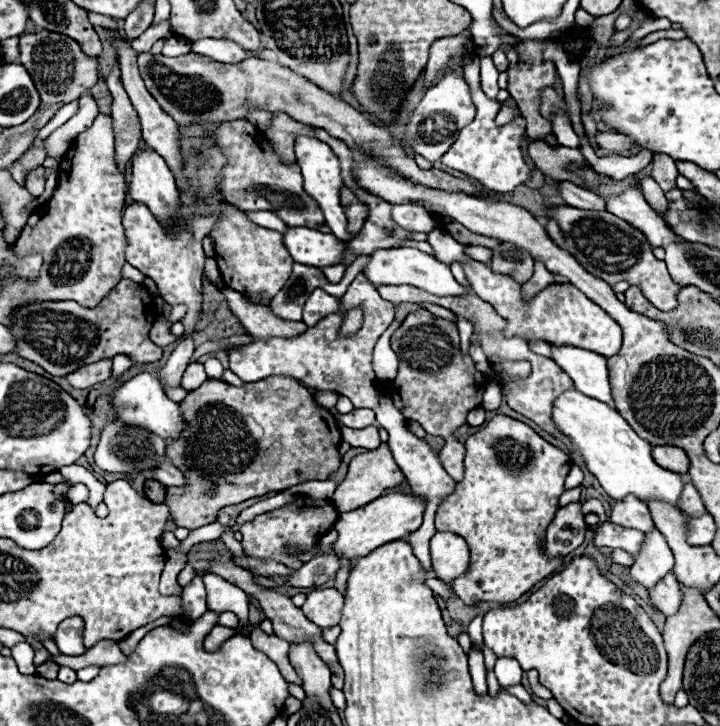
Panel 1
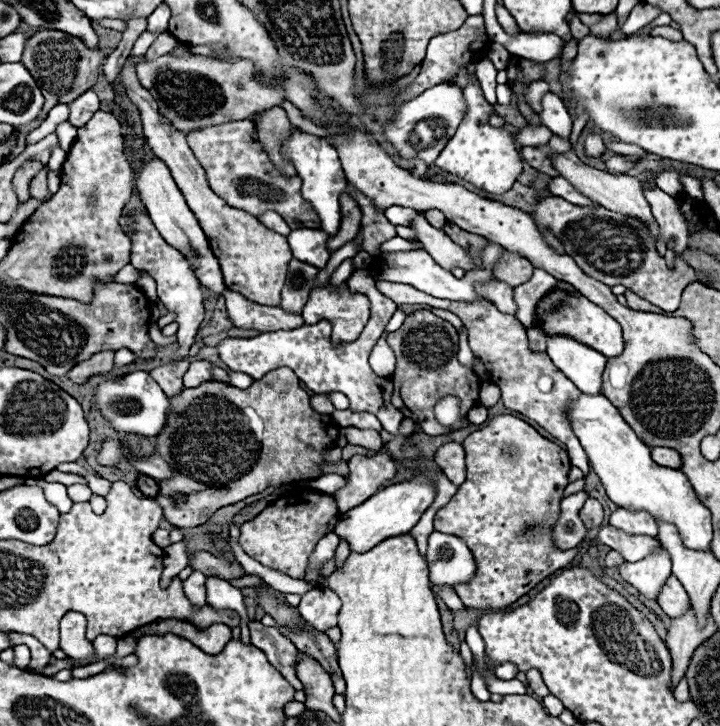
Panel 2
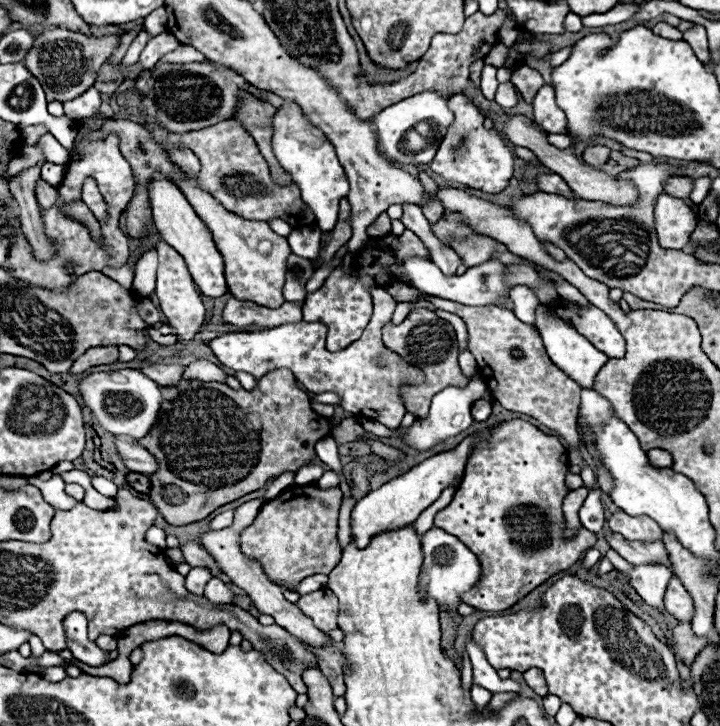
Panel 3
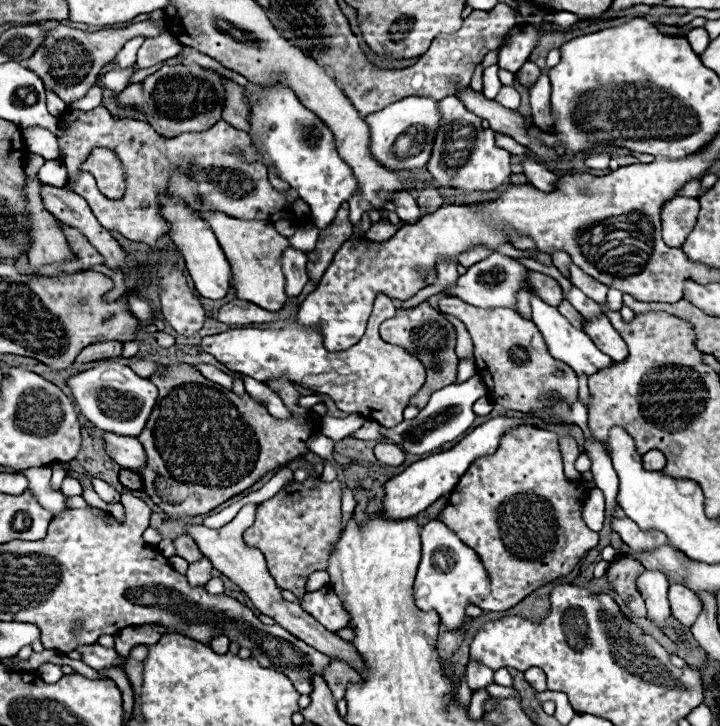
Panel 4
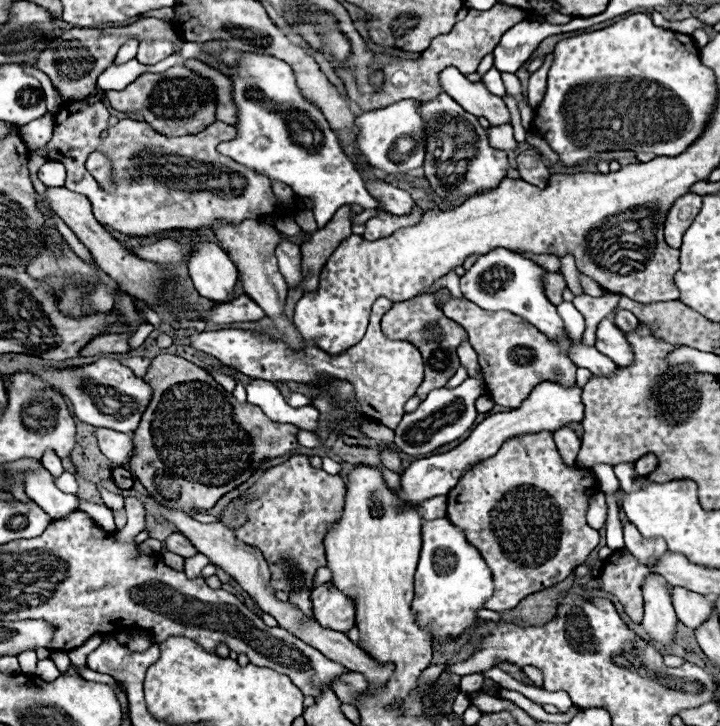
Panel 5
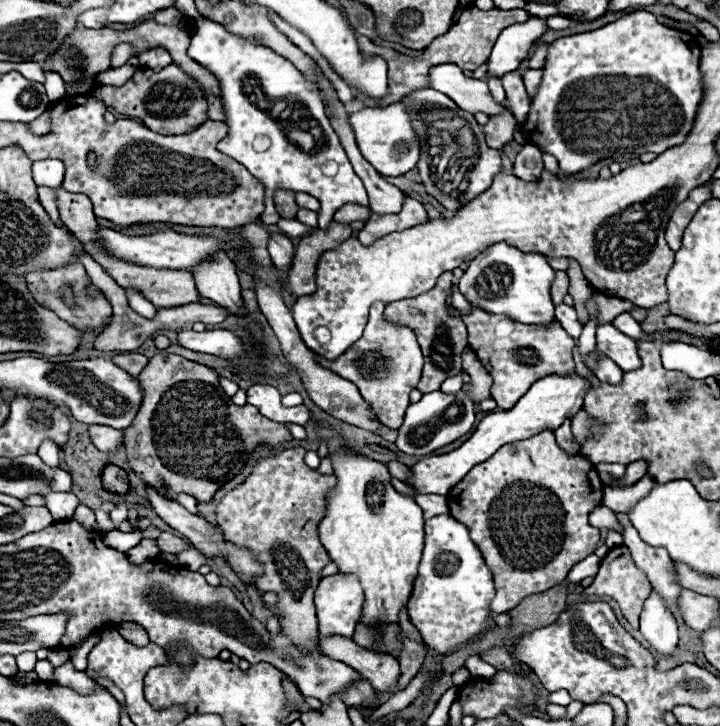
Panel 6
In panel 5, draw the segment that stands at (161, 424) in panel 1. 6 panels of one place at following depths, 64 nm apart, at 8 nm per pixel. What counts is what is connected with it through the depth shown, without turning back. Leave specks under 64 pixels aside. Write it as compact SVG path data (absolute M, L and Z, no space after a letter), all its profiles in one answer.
M100 358L94 364L76 368L38 366L38 368L20 368L18 372L30 372L32 376L48 382L52 390L70 400L78 420L98 428L112 428L124 434L130 434L132 428L140 424L142 410L146 410L146 404L150 402L152 396L152 390L142 378L136 378L132 370L122 366L118 360L108 358Z

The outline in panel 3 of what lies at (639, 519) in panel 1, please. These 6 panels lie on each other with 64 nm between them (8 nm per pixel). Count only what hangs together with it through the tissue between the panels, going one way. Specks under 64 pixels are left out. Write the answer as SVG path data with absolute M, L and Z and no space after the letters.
M624 512L620 514L612 514L610 518L610 528L612 532L618 532L622 536L626 536L626 540L638 540L638 542L656 542L664 538L662 528L658 528L658 524L654 524L654 520L646 520L642 516L642 520L626 516Z

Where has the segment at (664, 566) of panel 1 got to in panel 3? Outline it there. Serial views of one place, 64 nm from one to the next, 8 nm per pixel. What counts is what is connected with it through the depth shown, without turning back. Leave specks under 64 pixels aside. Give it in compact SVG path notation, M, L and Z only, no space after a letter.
M611 548L605 557L616 570L622 570L624 574L630 576L630 584L634 584L636 592L650 608L664 610L664 594L672 578L672 572L668 568L662 568L662 564L630 564Z

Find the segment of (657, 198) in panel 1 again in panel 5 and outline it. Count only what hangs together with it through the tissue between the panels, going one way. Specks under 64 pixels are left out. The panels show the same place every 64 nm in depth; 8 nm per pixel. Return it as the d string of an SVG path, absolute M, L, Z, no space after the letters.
M688 192L678 202L674 202L664 224L664 236L672 248L680 248L682 236L686 228L694 222L694 216L700 212L700 208L702 208L702 196L692 192Z

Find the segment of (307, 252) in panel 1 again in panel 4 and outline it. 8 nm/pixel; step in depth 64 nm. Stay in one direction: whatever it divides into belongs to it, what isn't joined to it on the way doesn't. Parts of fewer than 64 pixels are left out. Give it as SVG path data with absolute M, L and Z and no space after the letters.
M300 228L300 230L290 238L290 244L292 244L296 250L310 252L310 250L314 250L318 232L320 232L318 228Z

